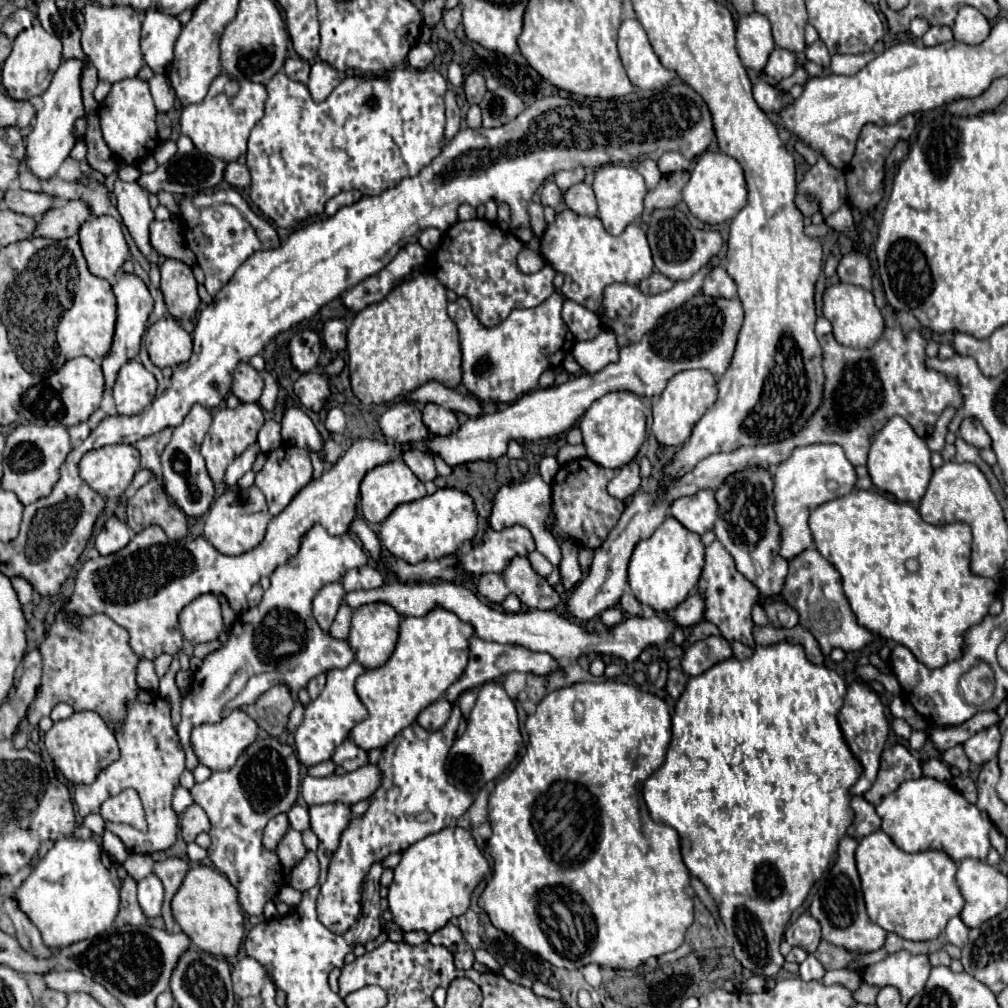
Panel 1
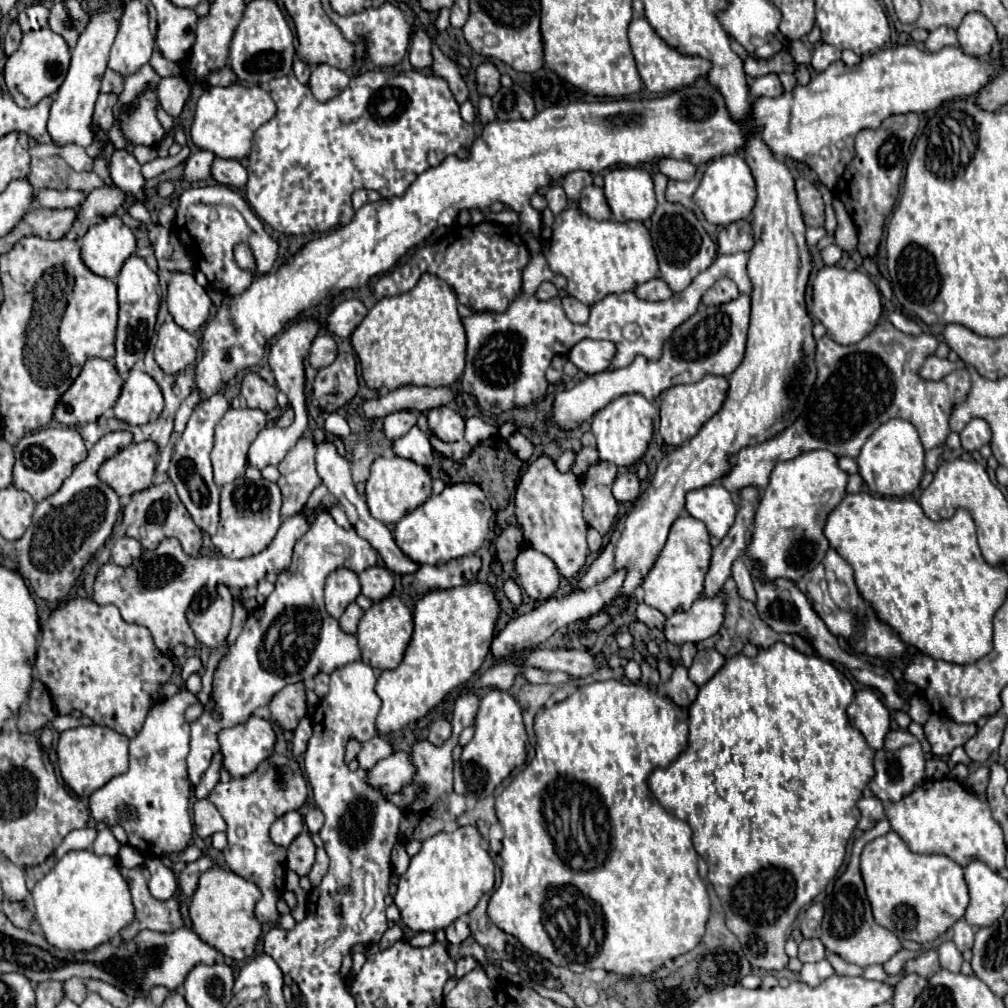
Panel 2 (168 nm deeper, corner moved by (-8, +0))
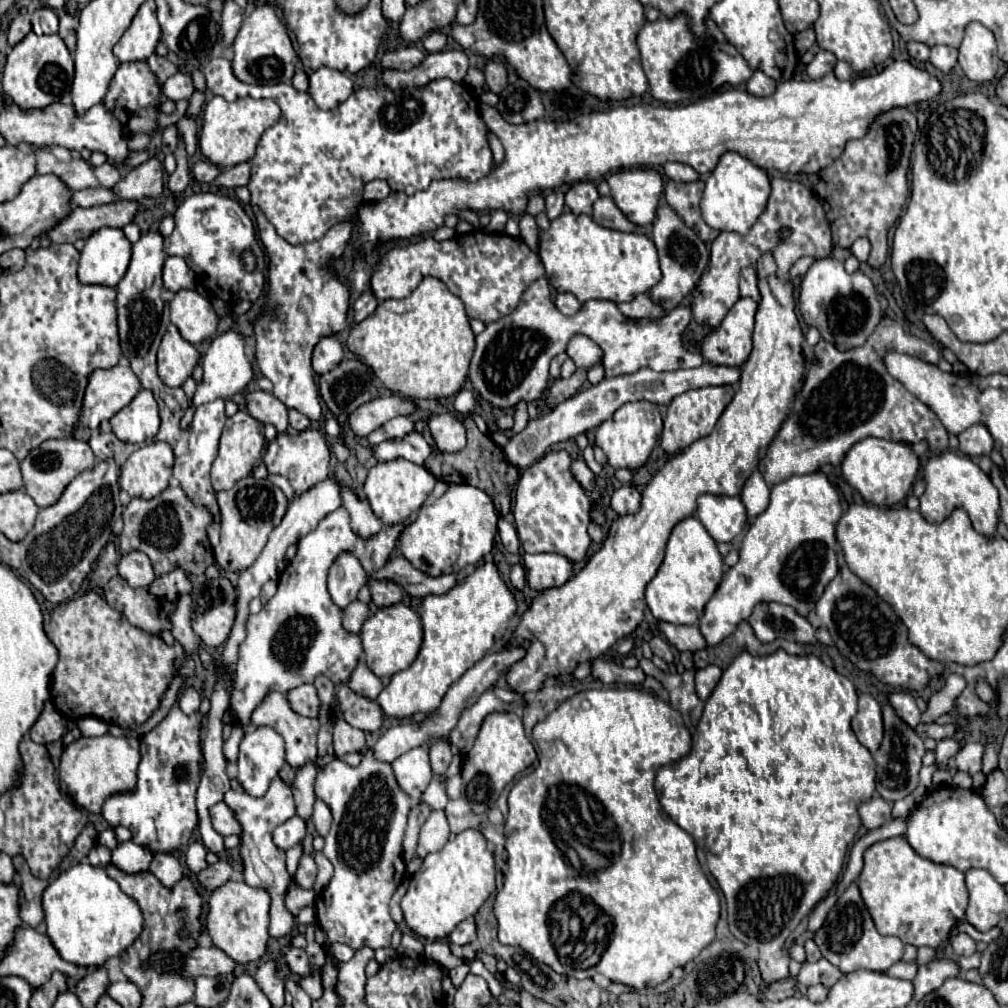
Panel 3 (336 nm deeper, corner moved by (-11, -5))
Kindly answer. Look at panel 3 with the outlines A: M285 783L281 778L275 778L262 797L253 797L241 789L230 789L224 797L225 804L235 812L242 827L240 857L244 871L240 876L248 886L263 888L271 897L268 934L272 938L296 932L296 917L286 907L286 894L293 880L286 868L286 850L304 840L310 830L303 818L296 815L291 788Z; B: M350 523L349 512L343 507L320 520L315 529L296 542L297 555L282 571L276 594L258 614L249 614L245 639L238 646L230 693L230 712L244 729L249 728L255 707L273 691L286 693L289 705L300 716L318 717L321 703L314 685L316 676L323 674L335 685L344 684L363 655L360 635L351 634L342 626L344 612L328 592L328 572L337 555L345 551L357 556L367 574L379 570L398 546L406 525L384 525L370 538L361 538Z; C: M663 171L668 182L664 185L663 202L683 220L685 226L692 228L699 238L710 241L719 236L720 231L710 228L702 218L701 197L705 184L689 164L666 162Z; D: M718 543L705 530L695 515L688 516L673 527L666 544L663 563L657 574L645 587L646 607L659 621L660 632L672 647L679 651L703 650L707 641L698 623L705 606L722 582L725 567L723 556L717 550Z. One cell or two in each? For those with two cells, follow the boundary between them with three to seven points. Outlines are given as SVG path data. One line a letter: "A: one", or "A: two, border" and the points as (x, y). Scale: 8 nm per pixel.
A: two, border (295, 815), (283, 821), (271, 833), (272, 841), (285, 851)
B: two, border (313, 683), (301, 683), (285, 692)
C: two, border (669, 179), (679, 182), (699, 180)
D: two, border (659, 622), (669, 621), (676, 624), (697, 625)

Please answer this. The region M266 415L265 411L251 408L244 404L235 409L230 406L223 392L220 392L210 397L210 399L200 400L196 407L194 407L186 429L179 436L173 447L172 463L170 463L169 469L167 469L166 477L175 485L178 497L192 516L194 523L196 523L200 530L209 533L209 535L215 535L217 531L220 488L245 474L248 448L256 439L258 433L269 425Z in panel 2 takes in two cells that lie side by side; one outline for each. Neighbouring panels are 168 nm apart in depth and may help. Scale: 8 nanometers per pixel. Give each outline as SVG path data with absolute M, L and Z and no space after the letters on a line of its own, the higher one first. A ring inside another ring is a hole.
M223 392L210 397L210 399L200 400L189 417L186 429L173 447L172 463L166 472L166 477L175 485L178 497L192 516L194 523L209 535L215 535L217 531L220 501L220 488L213 478L211 449L215 425L220 421L220 418L224 417L229 407L231 406Z
M243 404L238 409L229 407L224 417L220 418L220 421L215 425L215 435L211 449L211 465L214 482L216 482L219 488L232 483L236 478L245 474L248 448L254 439L256 439L258 433L269 425L266 415L265 411Z

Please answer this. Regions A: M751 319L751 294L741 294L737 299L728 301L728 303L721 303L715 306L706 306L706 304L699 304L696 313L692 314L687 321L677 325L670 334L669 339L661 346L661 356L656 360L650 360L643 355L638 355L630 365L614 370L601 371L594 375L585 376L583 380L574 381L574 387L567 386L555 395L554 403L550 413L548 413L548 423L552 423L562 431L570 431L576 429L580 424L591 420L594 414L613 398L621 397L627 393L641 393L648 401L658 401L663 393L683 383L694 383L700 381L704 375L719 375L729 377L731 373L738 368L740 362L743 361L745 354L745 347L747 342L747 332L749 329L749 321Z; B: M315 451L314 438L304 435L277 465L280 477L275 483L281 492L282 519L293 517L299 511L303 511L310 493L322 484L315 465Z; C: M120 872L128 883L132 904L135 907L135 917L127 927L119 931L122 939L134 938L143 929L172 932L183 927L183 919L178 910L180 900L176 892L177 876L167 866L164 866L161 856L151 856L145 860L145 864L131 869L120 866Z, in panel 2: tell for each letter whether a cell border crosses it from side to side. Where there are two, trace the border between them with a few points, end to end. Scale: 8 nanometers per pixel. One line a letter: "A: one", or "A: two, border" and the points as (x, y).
A: one
B: one
C: two, border (145, 864), (148, 871), (147, 888), (157, 900), (165, 900), (175, 894), (177, 895)

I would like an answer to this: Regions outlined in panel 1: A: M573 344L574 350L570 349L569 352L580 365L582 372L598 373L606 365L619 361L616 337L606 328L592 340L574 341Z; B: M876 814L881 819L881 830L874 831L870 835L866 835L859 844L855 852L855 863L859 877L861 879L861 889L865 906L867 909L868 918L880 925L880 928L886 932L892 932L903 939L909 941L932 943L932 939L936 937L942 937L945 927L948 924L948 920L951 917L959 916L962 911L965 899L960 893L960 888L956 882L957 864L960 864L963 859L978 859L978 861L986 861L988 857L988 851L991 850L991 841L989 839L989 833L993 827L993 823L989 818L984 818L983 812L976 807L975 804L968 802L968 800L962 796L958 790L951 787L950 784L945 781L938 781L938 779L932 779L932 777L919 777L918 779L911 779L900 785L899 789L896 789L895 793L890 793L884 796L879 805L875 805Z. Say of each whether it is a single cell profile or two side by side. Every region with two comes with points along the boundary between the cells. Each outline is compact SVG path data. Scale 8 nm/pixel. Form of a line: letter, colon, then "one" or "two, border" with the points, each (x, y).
A: one
B: two, border (881, 830), (898, 847), (907, 852), (929, 849), (942, 850), (957, 863)

